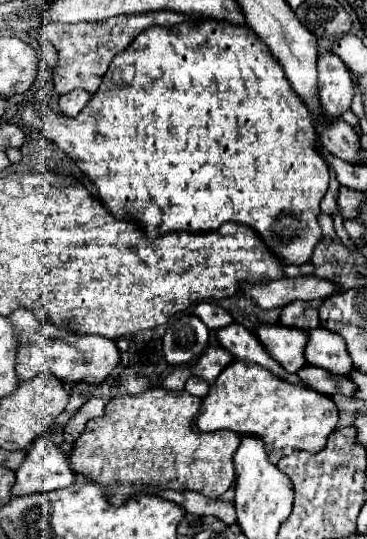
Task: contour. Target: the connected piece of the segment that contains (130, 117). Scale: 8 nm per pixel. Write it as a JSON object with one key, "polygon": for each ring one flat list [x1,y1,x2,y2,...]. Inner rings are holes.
{"polygon":[[207,20,199,26,195,24,179,24,173,28,165,26,151,26,143,30,131,44,125,48,121,54,113,58,109,64,109,70,103,76,103,82,97,90,97,94,91,96,87,102,85,110,77,114,75,118,69,116,57,116,51,112,41,112,35,104,25,104,21,112,21,122,37,128,43,136,51,138,71,160,75,160,77,168,95,184,101,202,105,208,117,218,117,220,129,220,141,226,141,230,147,230,149,238,157,238,159,230,161,234,165,232,209,232,217,230,225,222,237,222,243,226,253,228,265,246,283,262,283,264,307,264,313,256,313,248,321,242,323,232,317,222,321,210,319,202,327,192,329,184,329,166,325,160,319,156,317,148,317,138,315,138,315,128,311,114,305,106,305,102,299,98,295,90,291,90,289,80,285,80,285,72,281,64,269,54,269,48,259,42,257,34,245,26,235,26,229,22,217,22,217,20]]}

